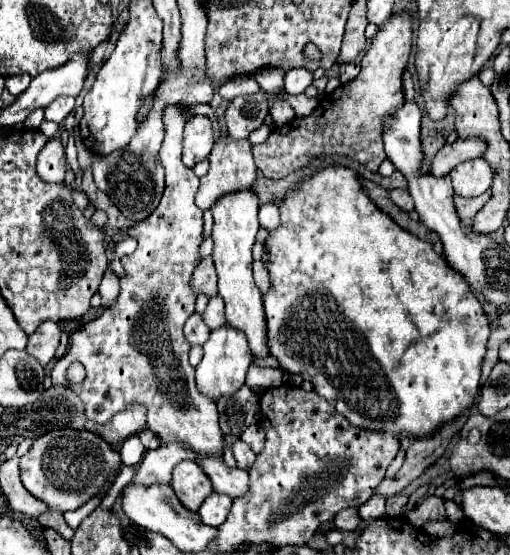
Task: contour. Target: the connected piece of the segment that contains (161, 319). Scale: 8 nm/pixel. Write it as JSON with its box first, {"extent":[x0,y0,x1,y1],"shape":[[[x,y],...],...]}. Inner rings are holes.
{"extent":[52,106,222,454],"shape":[[[168,106],[164,112],[166,138],[160,148],[160,160],[166,170],[166,190],[158,208],[136,226],[128,228],[124,234],[136,238],[138,248],[122,256],[124,276],[120,276],[120,294],[116,302],[102,310],[102,314],[70,336],[68,352],[56,362],[52,370],[54,384],[70,386],[84,402],[86,418],[92,418],[100,424],[108,422],[116,412],[124,410],[128,404],[142,404],[148,410],[148,428],[158,436],[160,444],[186,442],[196,452],[222,454],[222,430],[218,426],[216,402],[200,394],[194,380],[194,368],[188,362],[190,344],[184,338],[184,322],[194,314],[196,292],[190,288],[192,274],[200,262],[200,244],[202,244],[202,210],[194,204],[198,192],[198,176],[182,164],[182,130],[186,122],[186,110],[178,106]],[[72,362],[80,362],[86,370],[82,384],[72,384],[66,376]]]}

